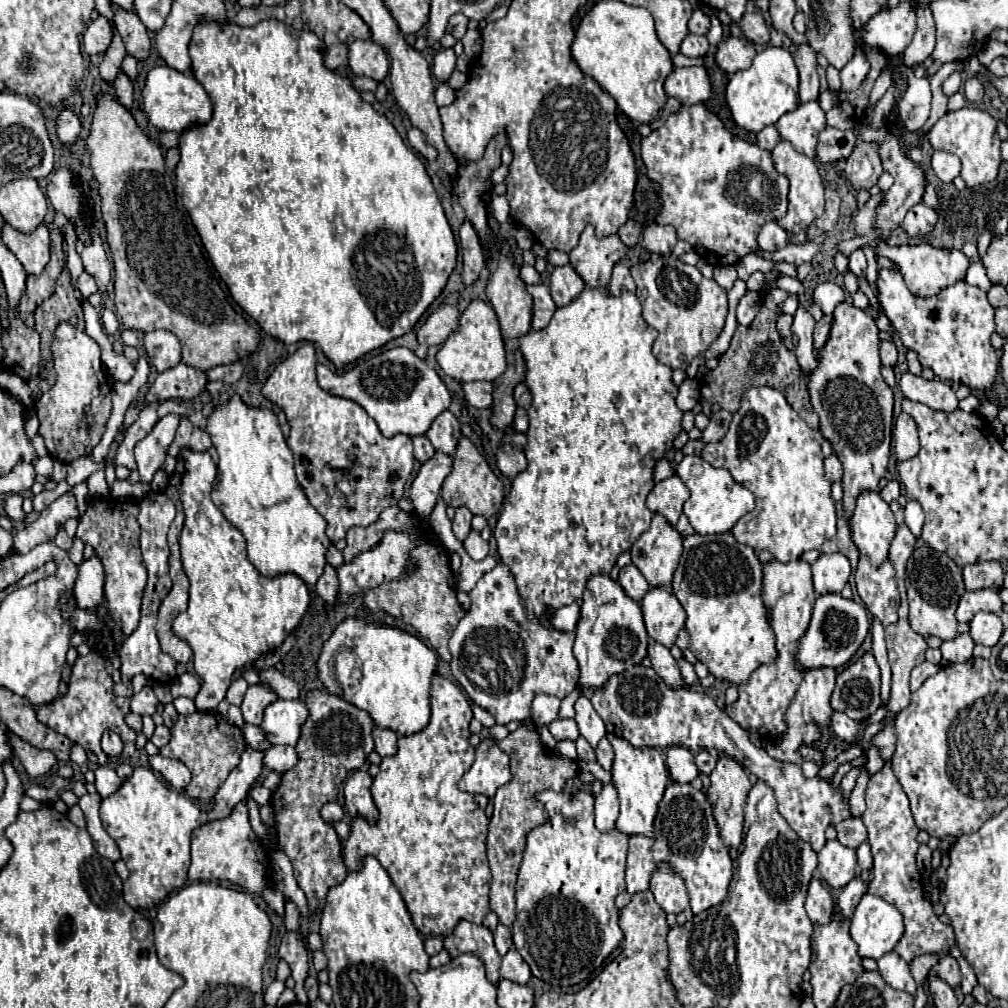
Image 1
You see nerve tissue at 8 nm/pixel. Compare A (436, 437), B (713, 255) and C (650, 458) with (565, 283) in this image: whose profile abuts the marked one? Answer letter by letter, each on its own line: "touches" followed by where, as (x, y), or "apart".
A: apart
B: apart
C: touches (573, 298)

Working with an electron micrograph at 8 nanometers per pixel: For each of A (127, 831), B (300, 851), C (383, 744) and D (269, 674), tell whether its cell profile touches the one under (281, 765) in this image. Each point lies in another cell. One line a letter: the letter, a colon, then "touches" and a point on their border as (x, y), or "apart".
A: touches (263, 761)
B: touches (295, 764)
C: apart
D: apart

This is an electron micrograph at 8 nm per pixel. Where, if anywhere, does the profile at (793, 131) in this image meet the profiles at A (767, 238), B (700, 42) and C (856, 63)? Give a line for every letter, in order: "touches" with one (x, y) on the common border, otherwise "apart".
A: apart
B: apart
C: apart

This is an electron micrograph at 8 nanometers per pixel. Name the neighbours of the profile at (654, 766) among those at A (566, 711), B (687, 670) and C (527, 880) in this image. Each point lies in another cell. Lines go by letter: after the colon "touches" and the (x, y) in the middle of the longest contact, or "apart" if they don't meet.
A: apart
B: apart
C: touches (622, 832)

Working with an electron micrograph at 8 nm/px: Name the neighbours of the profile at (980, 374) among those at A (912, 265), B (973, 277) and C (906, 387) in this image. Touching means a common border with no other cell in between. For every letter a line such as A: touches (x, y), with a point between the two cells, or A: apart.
A: touches (920, 295)
B: touches (976, 286)
C: touches (944, 380)

